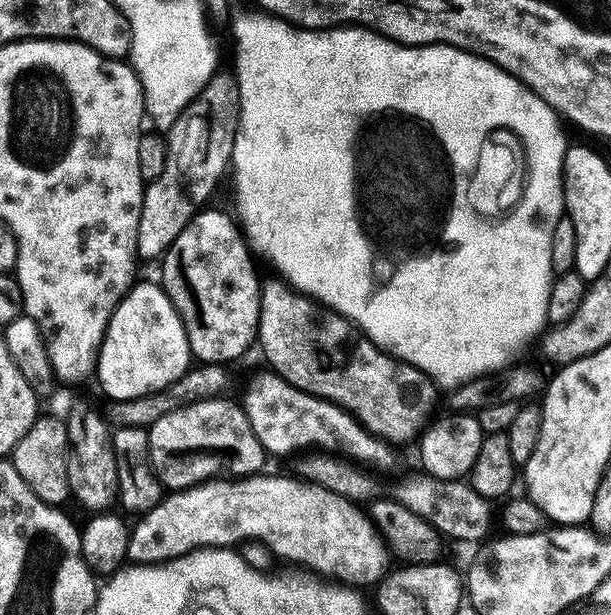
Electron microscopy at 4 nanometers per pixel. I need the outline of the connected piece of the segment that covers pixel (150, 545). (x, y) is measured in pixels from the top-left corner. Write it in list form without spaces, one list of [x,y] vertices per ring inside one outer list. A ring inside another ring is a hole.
[[[265,475],[218,478],[198,484],[195,488],[170,491],[150,512],[144,513],[138,519],[141,521],[137,525],[132,525],[127,546],[128,559],[134,565],[148,566],[163,564],[166,560],[174,560],[205,548],[228,549],[242,542],[256,542],[264,545],[278,561],[290,560],[293,564],[302,564],[303,567],[318,572],[313,573],[318,577],[328,578],[341,586],[373,586],[387,575],[391,564],[390,549],[376,524],[362,509],[362,513],[357,509],[360,507],[354,501],[316,483]]]

